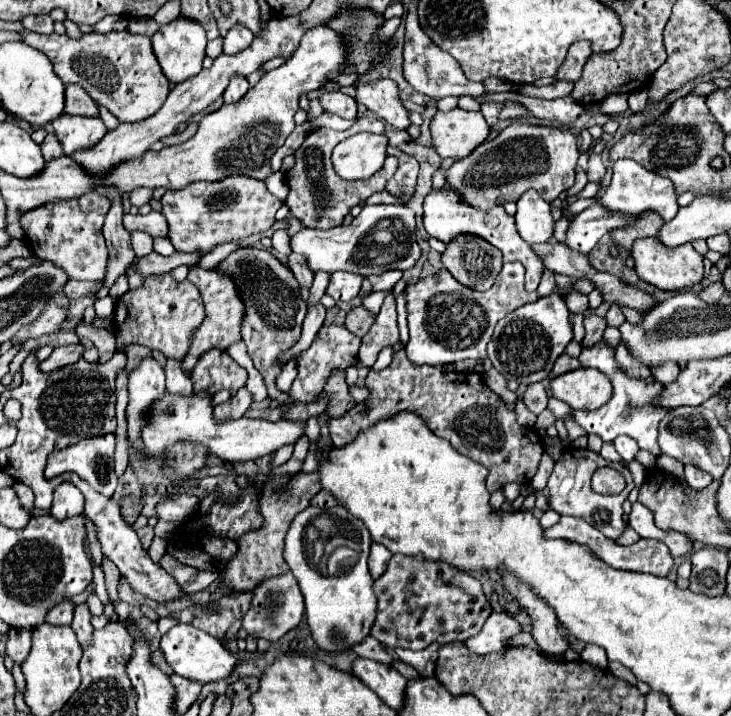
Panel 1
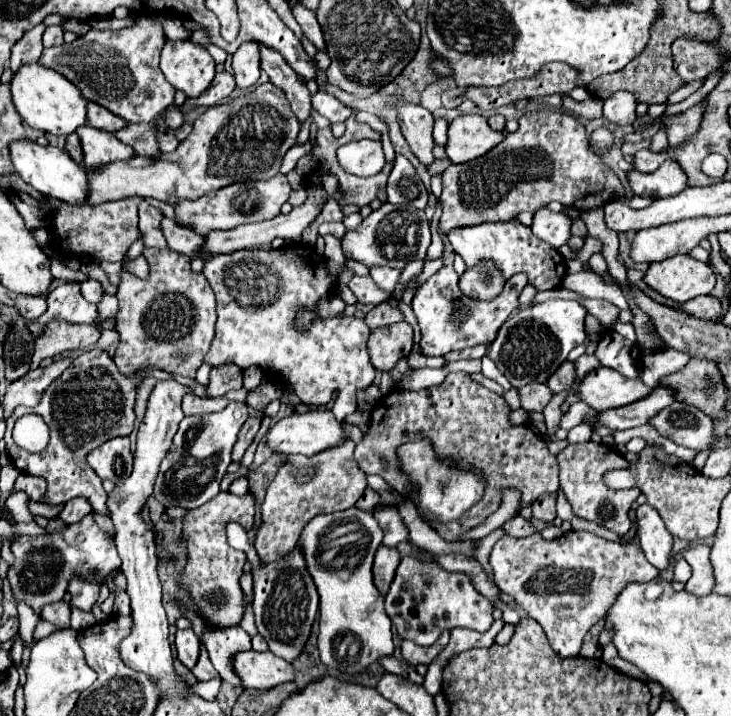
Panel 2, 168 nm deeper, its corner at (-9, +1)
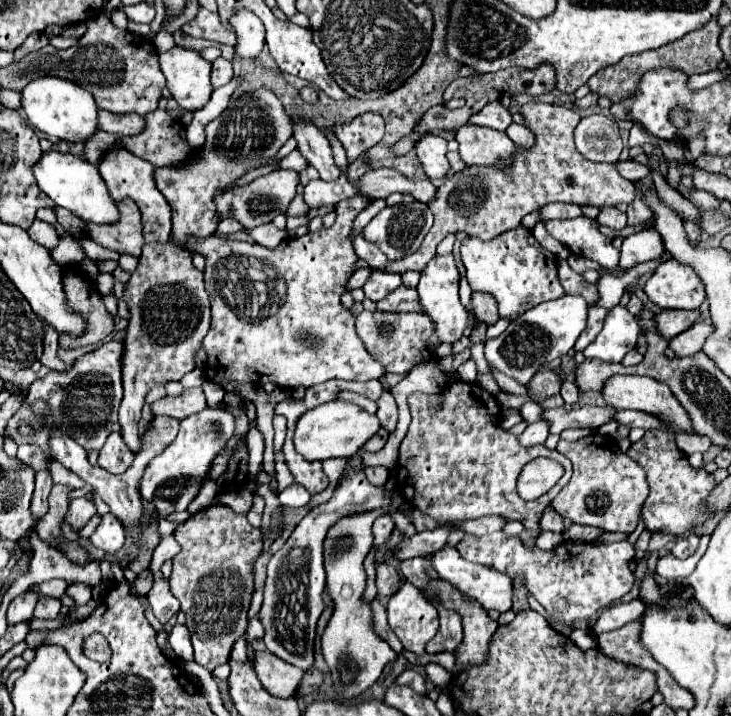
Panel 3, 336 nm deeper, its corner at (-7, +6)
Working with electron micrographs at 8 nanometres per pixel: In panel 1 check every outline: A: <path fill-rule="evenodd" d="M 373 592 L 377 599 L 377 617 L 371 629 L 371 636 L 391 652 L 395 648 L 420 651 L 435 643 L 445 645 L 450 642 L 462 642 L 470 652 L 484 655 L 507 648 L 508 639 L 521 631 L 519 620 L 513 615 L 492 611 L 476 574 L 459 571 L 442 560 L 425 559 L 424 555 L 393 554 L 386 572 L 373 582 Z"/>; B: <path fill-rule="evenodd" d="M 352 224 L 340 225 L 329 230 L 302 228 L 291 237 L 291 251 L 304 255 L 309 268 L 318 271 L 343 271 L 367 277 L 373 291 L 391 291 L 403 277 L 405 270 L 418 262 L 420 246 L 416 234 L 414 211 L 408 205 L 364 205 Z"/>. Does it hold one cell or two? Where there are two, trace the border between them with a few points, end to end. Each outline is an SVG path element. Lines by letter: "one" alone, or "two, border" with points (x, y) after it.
A: two, border (492, 611), (485, 619), (481, 629), (468, 637), (464, 642)
B: two, border (402, 271), (387, 269), (383, 272), (366, 276)

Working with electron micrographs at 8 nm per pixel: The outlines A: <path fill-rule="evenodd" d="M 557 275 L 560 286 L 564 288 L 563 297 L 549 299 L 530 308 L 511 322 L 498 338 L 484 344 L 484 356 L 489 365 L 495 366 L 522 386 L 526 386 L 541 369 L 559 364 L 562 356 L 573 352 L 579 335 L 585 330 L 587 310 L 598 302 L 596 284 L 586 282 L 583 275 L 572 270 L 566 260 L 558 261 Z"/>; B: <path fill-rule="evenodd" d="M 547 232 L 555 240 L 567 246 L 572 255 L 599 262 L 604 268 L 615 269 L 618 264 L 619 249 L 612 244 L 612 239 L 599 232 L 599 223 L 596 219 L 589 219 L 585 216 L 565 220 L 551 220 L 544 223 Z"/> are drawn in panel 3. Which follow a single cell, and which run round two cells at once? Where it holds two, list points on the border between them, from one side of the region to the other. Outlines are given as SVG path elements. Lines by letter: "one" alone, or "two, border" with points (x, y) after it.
A: two, border (565, 295), (577, 294), (590, 306)
B: one

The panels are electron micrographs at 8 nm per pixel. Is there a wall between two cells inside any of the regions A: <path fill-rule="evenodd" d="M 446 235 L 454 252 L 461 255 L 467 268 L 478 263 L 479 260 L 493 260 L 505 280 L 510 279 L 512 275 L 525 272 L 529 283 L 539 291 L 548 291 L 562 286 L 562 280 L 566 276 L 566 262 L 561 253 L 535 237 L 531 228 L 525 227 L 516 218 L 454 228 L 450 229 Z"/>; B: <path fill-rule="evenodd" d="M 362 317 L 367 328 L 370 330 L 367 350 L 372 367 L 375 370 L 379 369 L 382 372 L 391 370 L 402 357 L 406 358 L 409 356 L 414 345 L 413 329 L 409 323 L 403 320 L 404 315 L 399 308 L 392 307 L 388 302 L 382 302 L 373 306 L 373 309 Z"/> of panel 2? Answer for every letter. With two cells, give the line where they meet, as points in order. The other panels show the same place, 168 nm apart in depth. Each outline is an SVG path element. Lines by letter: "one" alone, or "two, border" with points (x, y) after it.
A: one
B: two, border (402, 320), (381, 326), (370, 332)

